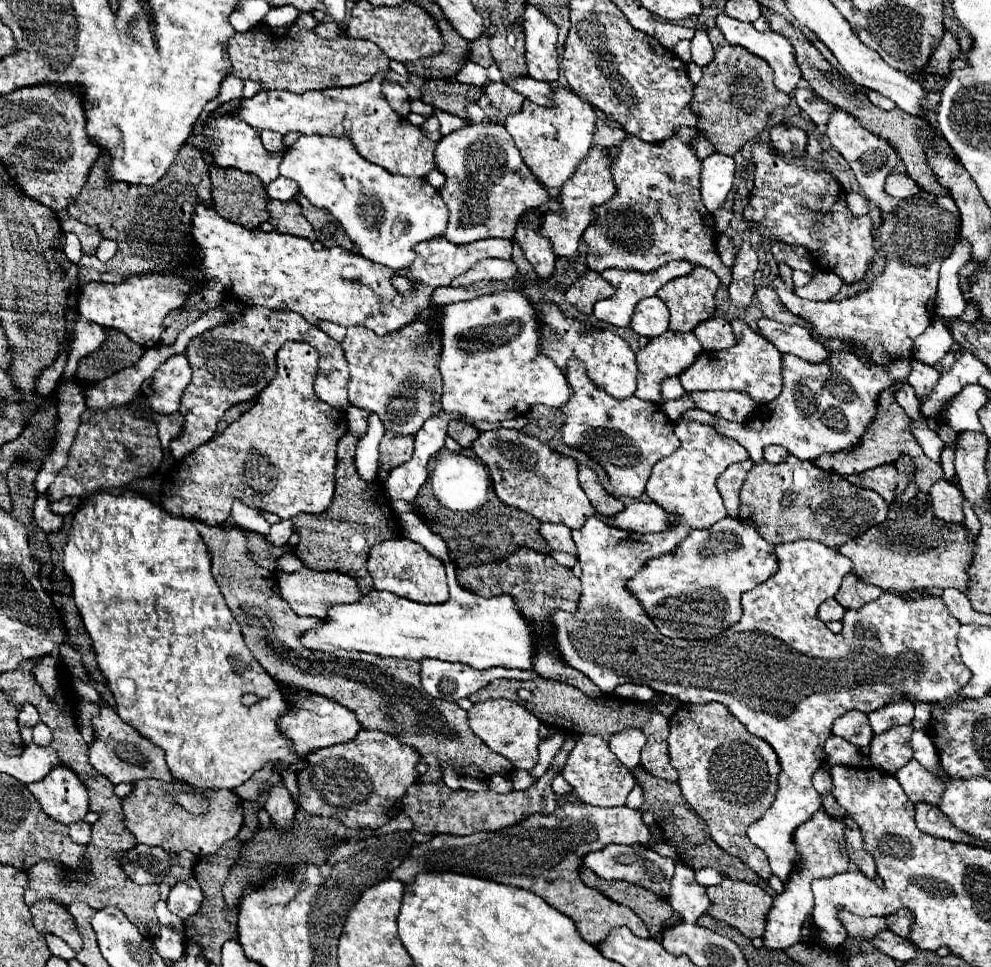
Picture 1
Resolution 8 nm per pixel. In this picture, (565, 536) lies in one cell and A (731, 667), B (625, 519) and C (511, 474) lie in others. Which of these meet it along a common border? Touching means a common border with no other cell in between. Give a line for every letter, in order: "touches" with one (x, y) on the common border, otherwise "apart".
A: touches (574, 542)
B: apart
C: touches (557, 523)

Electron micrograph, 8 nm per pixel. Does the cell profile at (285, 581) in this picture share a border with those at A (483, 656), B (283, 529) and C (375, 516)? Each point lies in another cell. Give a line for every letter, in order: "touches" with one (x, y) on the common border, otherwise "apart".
A: touches (342, 603)
B: apart
C: touches (337, 571)

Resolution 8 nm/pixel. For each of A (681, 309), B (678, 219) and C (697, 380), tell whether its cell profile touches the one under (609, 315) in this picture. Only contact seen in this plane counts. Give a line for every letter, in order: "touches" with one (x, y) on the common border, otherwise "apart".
A: touches (674, 278)
B: touches (648, 272)
C: apart

